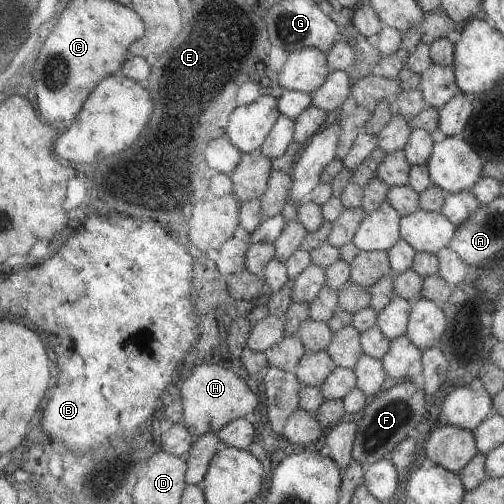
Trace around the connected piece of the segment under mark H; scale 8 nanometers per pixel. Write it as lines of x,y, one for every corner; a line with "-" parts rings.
217,364
195,366
191,374
181,382
177,397
182,410
181,423
194,437
206,432
214,433
228,422
247,416
258,406
257,393
252,392
233,371

